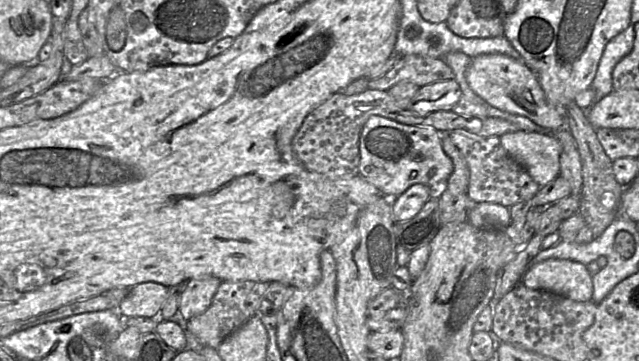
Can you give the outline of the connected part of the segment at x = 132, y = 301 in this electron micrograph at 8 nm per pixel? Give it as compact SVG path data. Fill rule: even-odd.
M144 282L130 288L117 309L125 320L136 316L156 319L167 297L168 287Z

